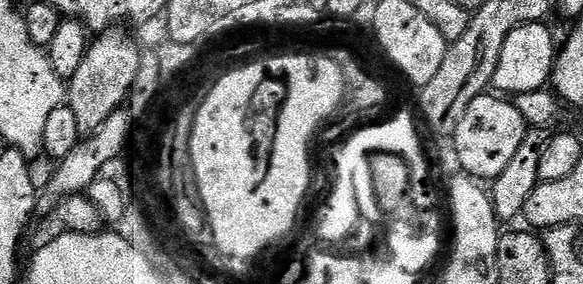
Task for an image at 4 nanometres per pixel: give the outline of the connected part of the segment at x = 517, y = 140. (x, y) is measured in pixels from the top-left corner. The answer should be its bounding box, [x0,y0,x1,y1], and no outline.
[454,92,528,180]

